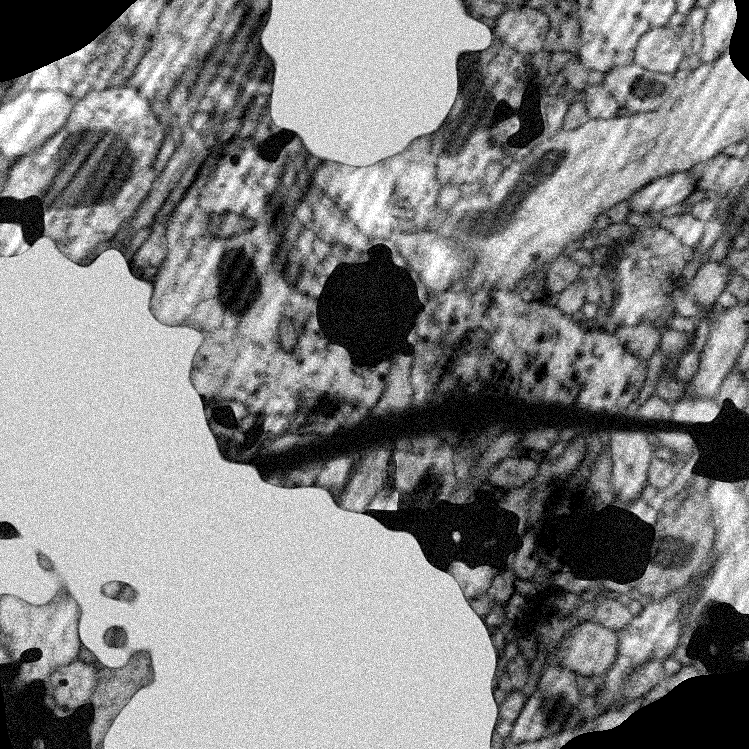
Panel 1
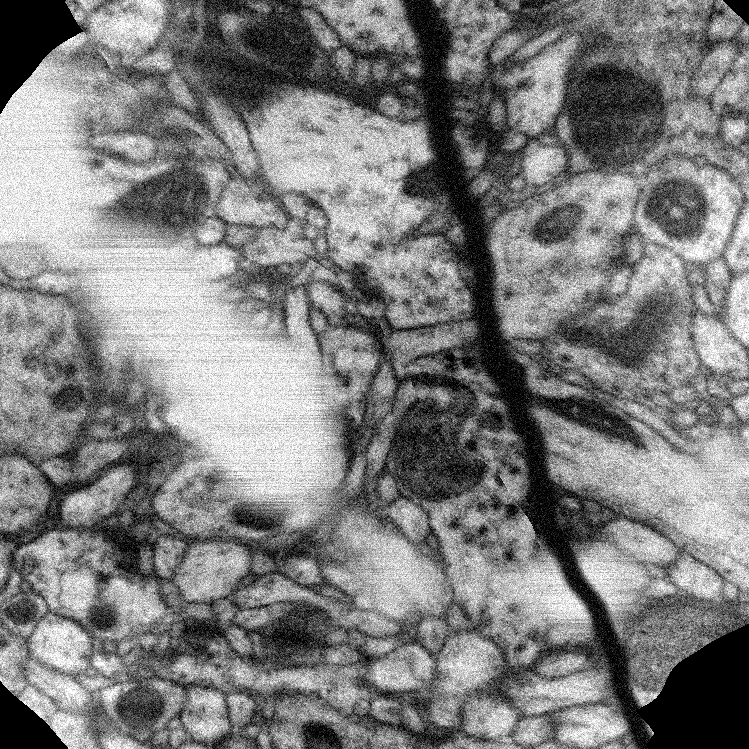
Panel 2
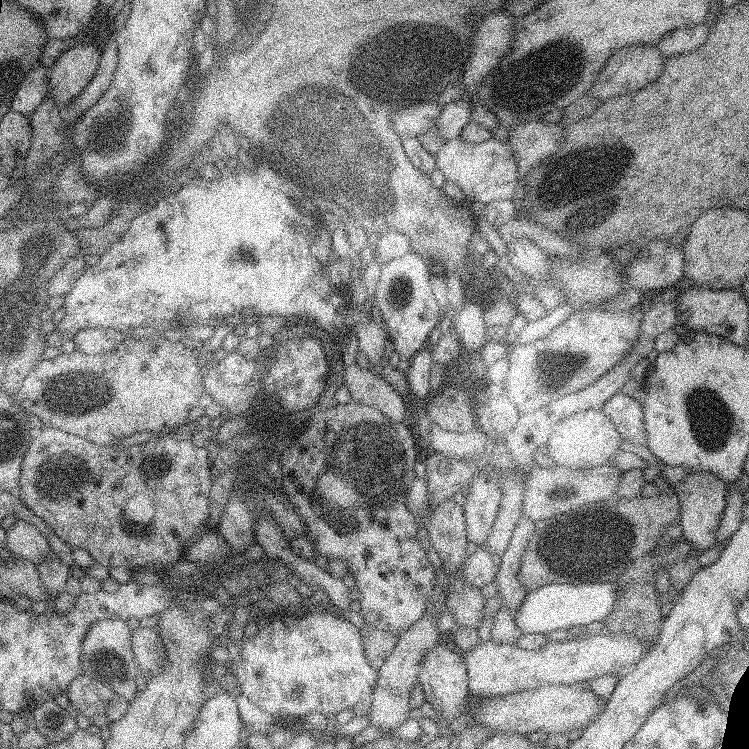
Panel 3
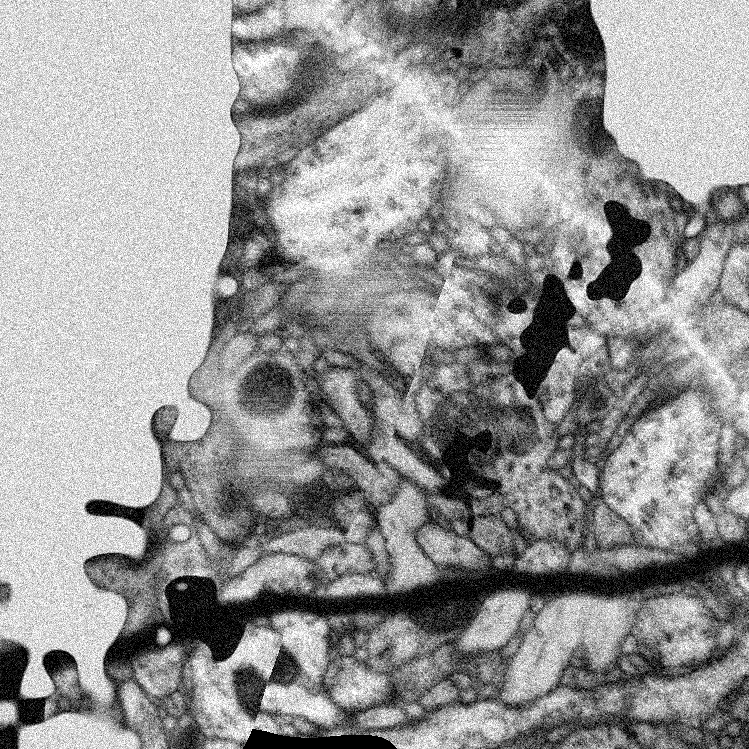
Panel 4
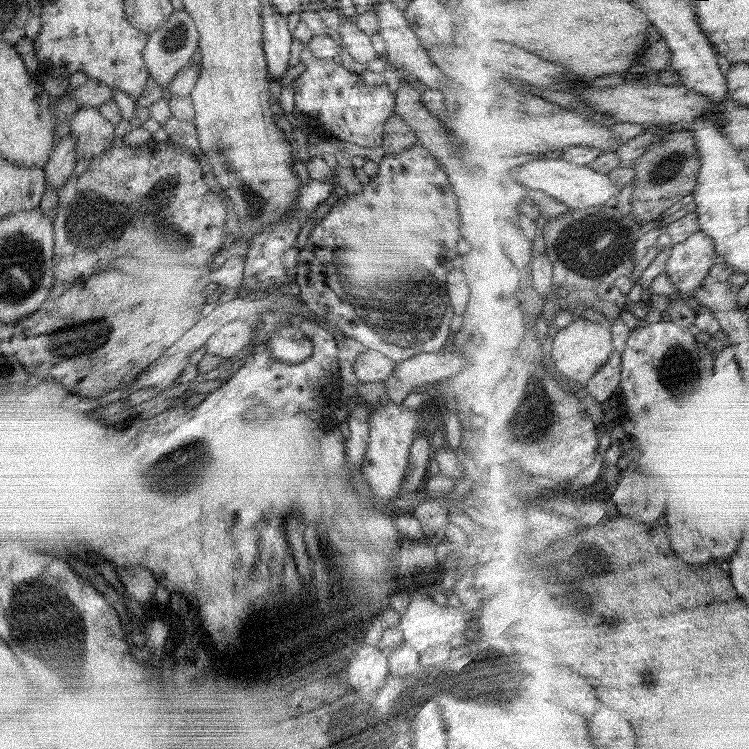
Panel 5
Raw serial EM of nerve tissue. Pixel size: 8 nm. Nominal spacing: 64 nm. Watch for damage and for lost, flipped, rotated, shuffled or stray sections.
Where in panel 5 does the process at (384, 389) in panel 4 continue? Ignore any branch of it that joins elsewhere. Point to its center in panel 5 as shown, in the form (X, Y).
(374, 366)

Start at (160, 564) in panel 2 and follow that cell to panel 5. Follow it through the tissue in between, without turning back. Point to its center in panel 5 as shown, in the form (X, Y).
(608, 381)

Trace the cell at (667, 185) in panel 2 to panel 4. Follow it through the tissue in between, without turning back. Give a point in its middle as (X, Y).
(588, 32)

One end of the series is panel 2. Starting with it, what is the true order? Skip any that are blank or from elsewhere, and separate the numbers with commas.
2, 1, 5, 3, 4

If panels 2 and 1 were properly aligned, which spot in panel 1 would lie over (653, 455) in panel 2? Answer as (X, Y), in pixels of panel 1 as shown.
(576, 151)

